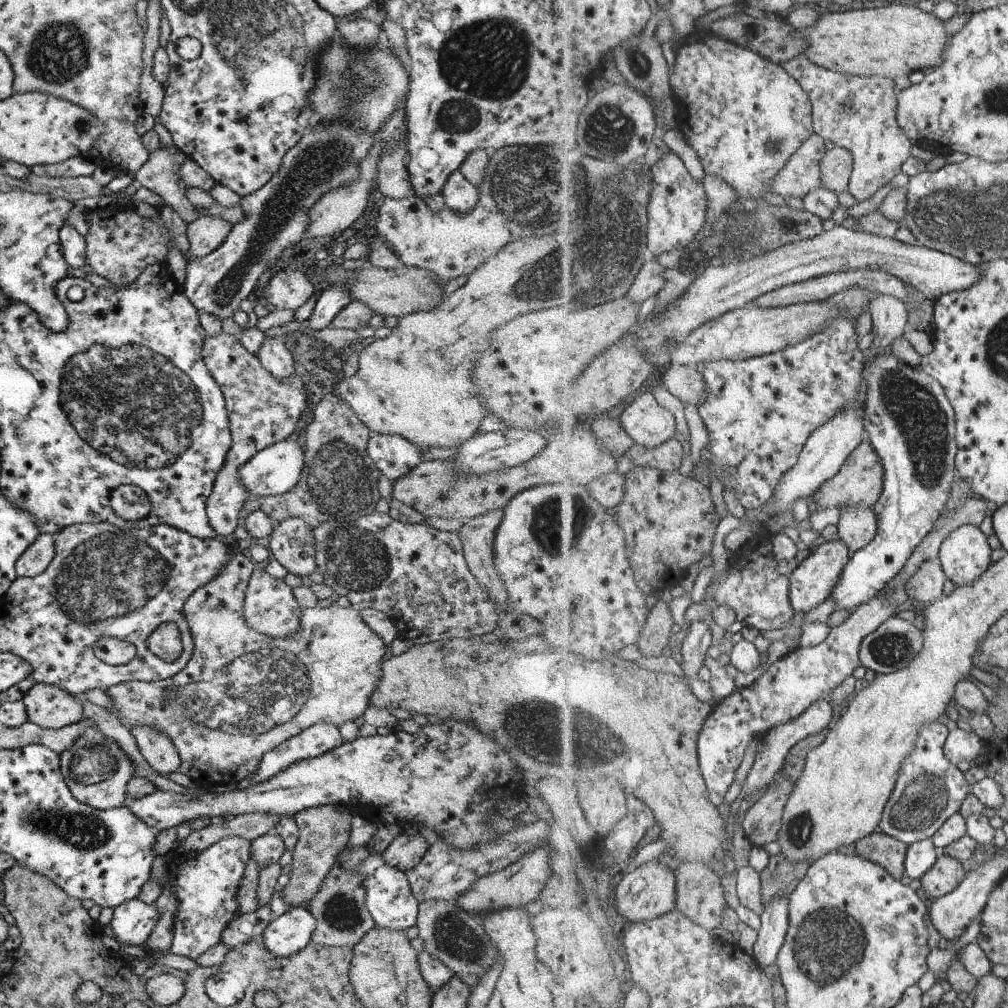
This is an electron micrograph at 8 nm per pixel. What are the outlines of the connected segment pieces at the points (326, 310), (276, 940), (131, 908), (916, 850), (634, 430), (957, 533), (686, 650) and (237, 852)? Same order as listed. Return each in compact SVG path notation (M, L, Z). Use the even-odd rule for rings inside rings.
M333 284L318 293L313 312L307 318L311 331L318 331L330 327L333 318L347 306L349 292L345 284Z
M291 906L281 916L273 917L258 939L265 952L275 958L292 956L310 943L309 936L315 928L315 918L306 908Z
M135 898L113 908L107 926L110 927L113 938L117 942L143 948L157 918L159 912L155 904L145 904Z
M924 839L908 846L907 857L905 858L905 870L911 879L921 878L933 868L938 860L940 850L933 843L932 839Z
M641 393L620 416L626 433L635 443L646 448L655 448L677 434L675 416L663 408L651 393Z
M964 525L951 532L940 546L939 556L945 575L956 587L977 582L993 562L987 536L975 525Z
M699 620L699 622L692 622L690 627L688 631L689 635L683 640L681 647L683 657L682 670L687 682L690 679L696 678L694 674L697 674L701 670L707 650L713 644L711 642L713 638L709 637L711 632L709 624L705 624L703 620Z
M225 836L193 856L193 860L191 856L185 860L183 856L177 858L177 866L173 870L175 880L171 880L173 886L167 884L177 898L177 910L171 926L172 940L168 949L170 954L195 961L197 956L220 942L222 930L237 916L235 896L249 854L249 841L237 836Z

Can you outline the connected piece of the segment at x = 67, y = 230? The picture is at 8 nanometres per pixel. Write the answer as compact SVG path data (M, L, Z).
M69 210L67 216L61 222L59 228L58 242L61 246L61 253L65 264L70 268L80 269L85 265L85 240L84 236L79 236L75 228L67 222L71 216L75 216L75 211Z

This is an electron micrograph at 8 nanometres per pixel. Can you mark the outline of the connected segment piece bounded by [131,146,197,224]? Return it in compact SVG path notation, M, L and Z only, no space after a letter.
M175 147L171 150L167 148L157 148L148 154L147 161L135 173L131 174L137 186L141 186L155 193L163 199L164 204L169 204L169 208L179 216L179 219L185 223L193 222L197 219L197 212L193 210L192 205L185 196L185 187L182 184L180 174L181 164L185 162L186 157Z

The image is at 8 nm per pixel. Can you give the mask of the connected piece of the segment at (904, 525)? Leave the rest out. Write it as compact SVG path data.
M888 353L877 358L868 358L864 364L862 378L867 378L867 397L865 398L864 426L872 446L881 456L885 466L885 486L873 510L878 520L875 540L851 555L837 586L830 598L835 602L835 611L857 611L868 604L897 577L903 570L911 553L917 546L926 544L937 518L943 514L953 484L958 479L956 455L959 451L956 442L956 411L949 401L945 388L920 367L907 364L903 358Z

